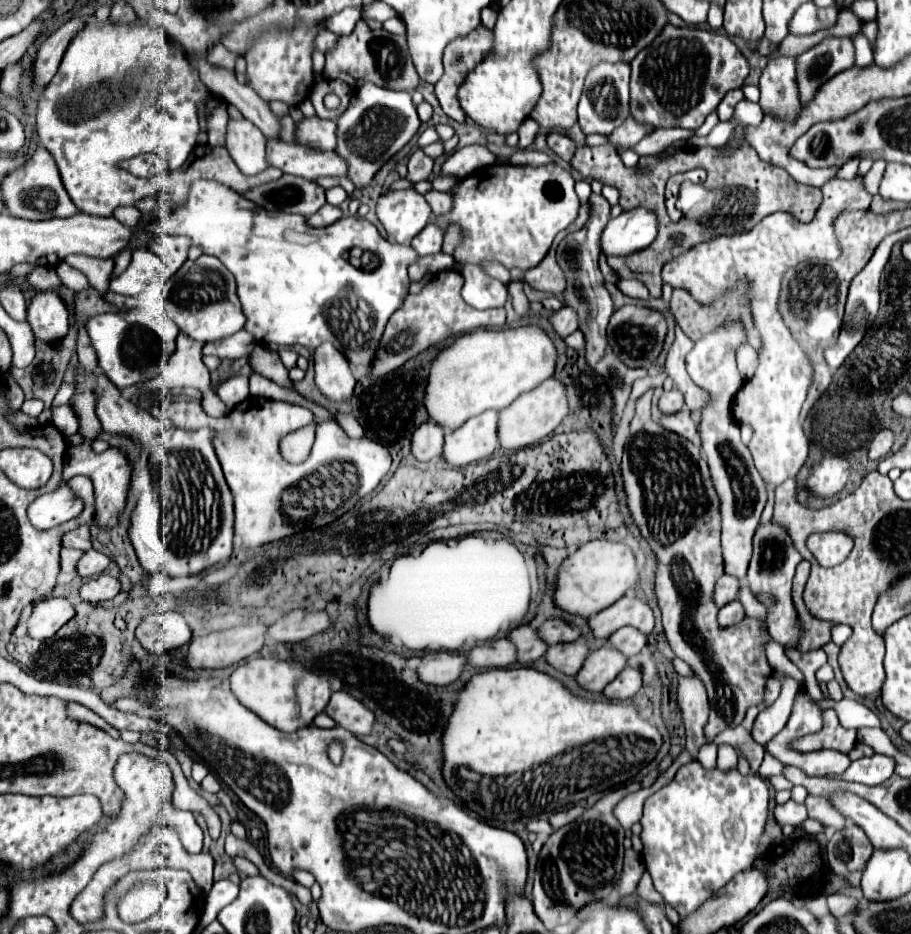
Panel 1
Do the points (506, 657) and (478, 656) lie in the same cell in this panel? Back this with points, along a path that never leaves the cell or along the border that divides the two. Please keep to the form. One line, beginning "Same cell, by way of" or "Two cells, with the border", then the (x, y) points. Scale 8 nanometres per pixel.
Same cell, by way of (492, 655)

